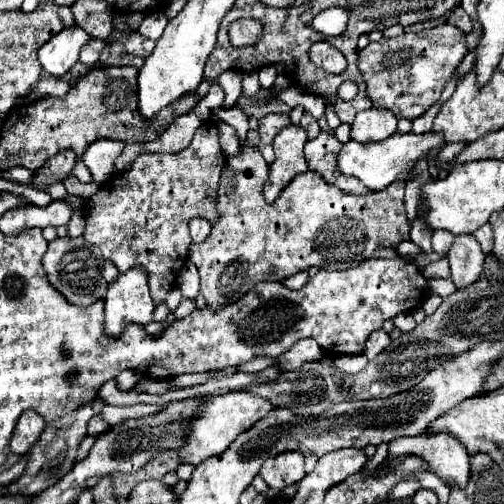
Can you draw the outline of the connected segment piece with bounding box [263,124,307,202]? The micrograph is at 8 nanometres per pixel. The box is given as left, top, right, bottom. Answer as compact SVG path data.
M285 126L275 136L275 156L277 160L269 166L269 180L263 186L263 196L273 202L281 190L297 176L307 172L307 162L303 156L303 146L307 142L307 132L301 126Z

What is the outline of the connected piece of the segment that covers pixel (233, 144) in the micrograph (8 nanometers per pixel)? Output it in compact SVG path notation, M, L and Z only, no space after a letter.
M221 122L221 148L225 150L227 156L237 154L239 150L239 136L235 132L235 128L231 128L229 124Z

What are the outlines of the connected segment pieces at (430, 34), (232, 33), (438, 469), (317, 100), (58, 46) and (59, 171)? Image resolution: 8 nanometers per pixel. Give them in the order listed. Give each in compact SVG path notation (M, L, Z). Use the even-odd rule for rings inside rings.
M437 26L421 32L405 32L397 38L381 38L359 52L359 70L367 84L367 96L375 108L391 110L397 120L415 120L435 104L445 84L467 54L465 34L451 26ZM417 42L417 48L415 48Z
M241 18L229 26L229 38L235 46L247 46L247 44L259 40L259 34L261 34L259 26L261 24L255 24L255 20Z
M421 432L421 436L415 436L415 438L397 438L391 442L389 446L389 454L415 454L415 456L421 456L425 462L429 462L431 470L441 476L447 484L453 484L453 486L459 486L463 488L469 480L469 454L465 450L465 446L461 444L461 440L457 440L457 436L449 436L449 432L439 432L439 434L427 434L427 432Z
M305 92L305 98L303 98L303 104L297 104L297 106L303 106L307 114L311 114L313 118L323 118L325 114L325 106L323 106L323 98L321 96L315 96L315 94L309 94Z
M79 26L61 30L39 48L39 62L43 70L55 78L61 78L79 60L79 50L89 40L91 36Z
M73 150L59 152L57 156L53 156L49 160L49 166L35 172L35 188L45 188L49 184L63 182L63 178L67 178L71 174L75 164L77 164L77 158L75 158Z

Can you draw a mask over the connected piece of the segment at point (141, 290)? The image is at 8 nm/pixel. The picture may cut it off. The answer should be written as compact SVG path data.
M133 268L119 274L117 282L109 284L105 300L105 334L109 338L119 338L123 328L131 322L153 322L153 310L145 270Z

